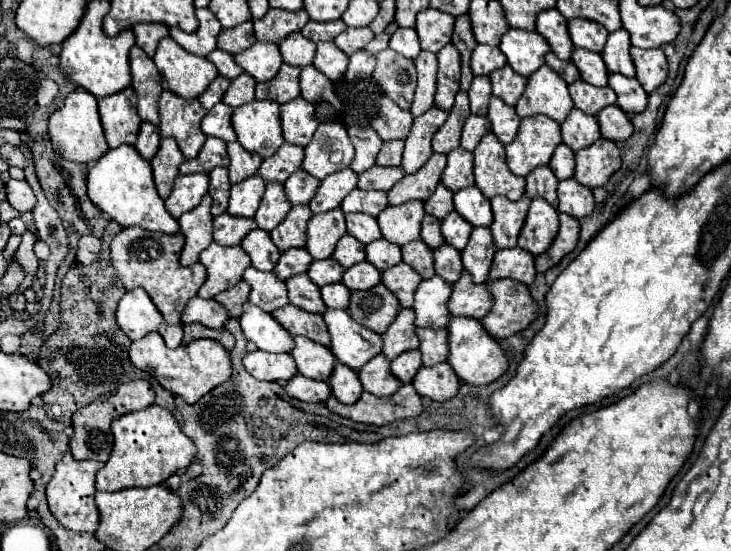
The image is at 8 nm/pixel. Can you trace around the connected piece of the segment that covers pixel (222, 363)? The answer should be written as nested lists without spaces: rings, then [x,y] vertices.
[[[149,333],[143,339],[131,343],[129,357],[135,367],[153,375],[167,391],[181,395],[187,403],[197,403],[205,393],[225,383],[233,371],[229,351],[213,339],[197,339],[187,345],[169,349],[159,333]]]

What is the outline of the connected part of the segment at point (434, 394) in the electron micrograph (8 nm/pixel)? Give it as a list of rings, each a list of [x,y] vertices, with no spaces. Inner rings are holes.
[[[439,363],[435,367],[421,367],[413,379],[413,387],[421,397],[429,397],[433,401],[447,401],[459,391],[459,377],[447,363]]]

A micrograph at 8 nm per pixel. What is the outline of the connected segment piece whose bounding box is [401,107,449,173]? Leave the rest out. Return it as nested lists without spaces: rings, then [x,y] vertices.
[[[431,107],[429,111],[425,111],[421,117],[417,117],[413,121],[411,133],[405,139],[405,151],[403,151],[403,169],[405,173],[415,173],[421,169],[423,163],[429,161],[429,157],[433,155],[431,149],[431,139],[433,135],[439,131],[439,127],[447,121],[449,113],[439,109],[439,107]]]

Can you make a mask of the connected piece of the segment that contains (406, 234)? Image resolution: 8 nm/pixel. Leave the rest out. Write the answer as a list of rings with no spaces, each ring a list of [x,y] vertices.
[[[407,201],[397,207],[387,207],[379,213],[377,221],[381,225],[381,233],[387,241],[395,245],[407,245],[421,233],[421,223],[425,217],[423,201]]]

